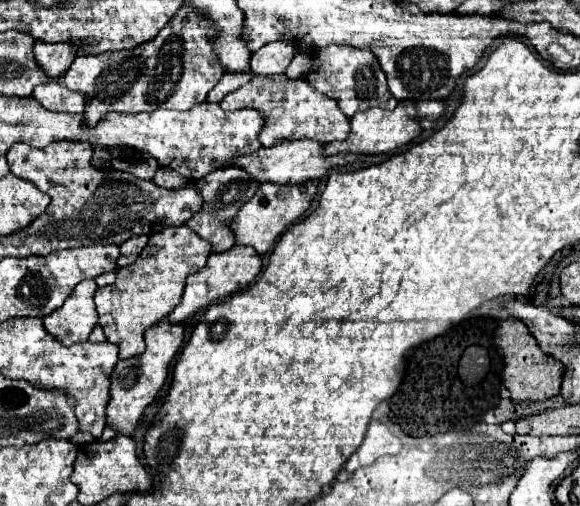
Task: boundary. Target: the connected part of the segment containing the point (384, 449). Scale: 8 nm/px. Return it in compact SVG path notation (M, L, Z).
M373 421L367 429L367 435L361 443L361 447L349 457L349 461L345 463L345 471L353 473L355 469L363 467L363 465L371 465L375 459L383 457L383 455L397 455L401 451L401 441L389 433L389 429L379 423Z

